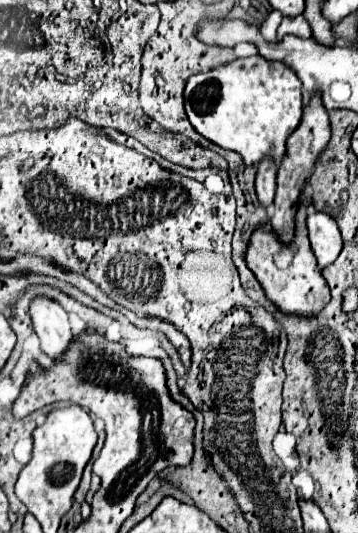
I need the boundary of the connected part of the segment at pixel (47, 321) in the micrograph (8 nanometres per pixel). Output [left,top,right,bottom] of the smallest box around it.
[30,296,74,360]

